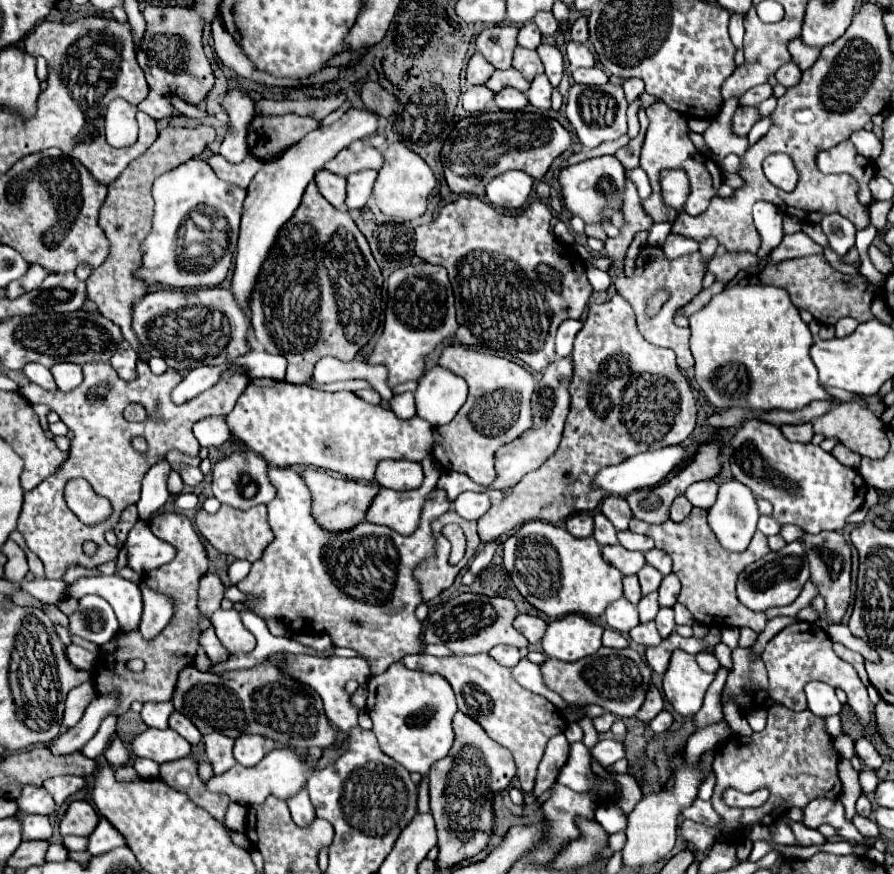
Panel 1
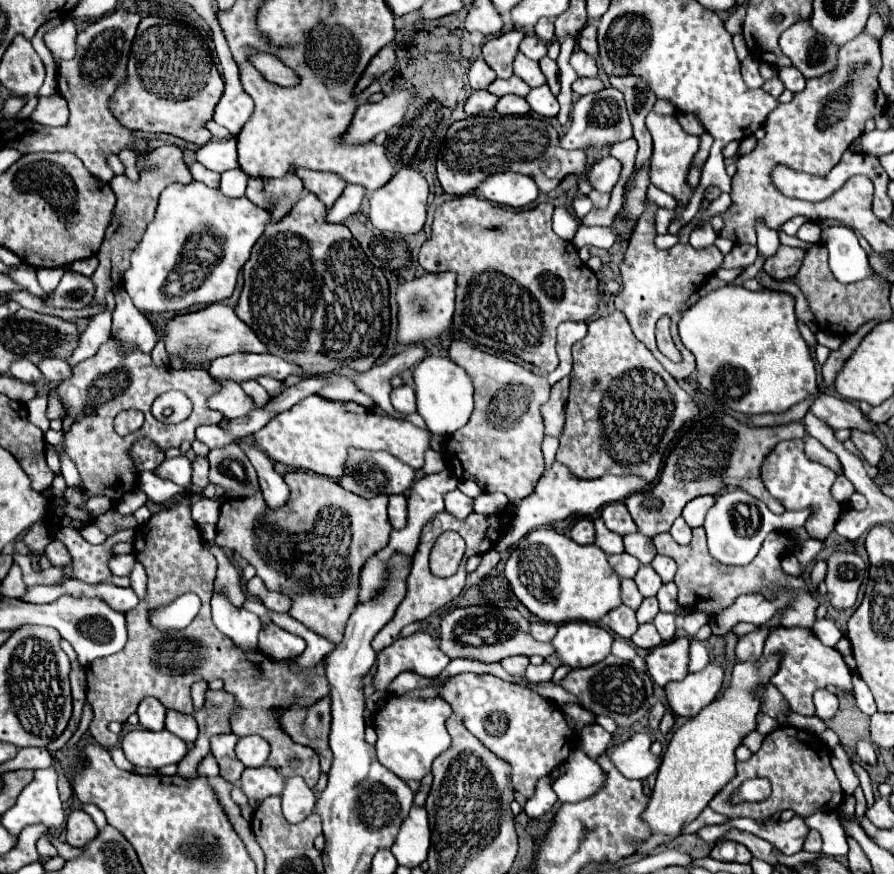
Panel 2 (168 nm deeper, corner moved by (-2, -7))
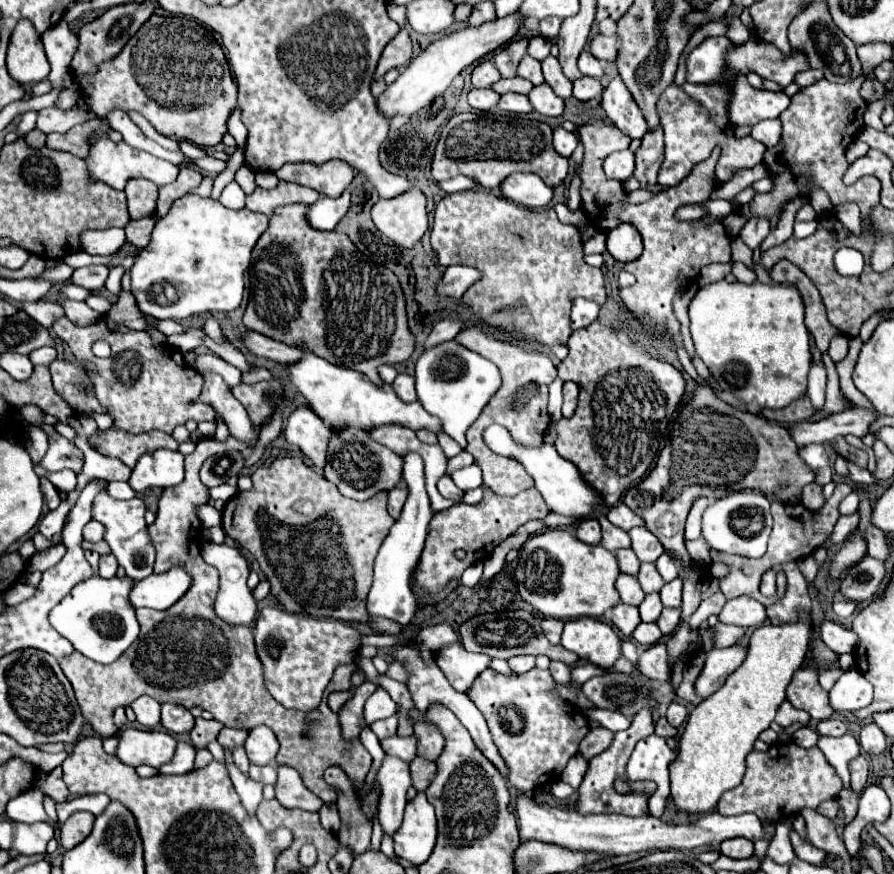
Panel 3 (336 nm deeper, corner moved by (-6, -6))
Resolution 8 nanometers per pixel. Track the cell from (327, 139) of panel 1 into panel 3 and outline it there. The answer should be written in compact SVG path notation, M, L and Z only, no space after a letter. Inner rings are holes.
M515 11L513 15L507 15L503 19L485 23L481 27L465 27L461 31L455 31L443 39L433 41L431 45L427 45L421 53L417 53L409 67L385 89L385 93L379 97L379 109L387 115L393 117L395 113L403 113L403 115L413 115L419 109L427 107L433 103L435 97L443 95L445 89L451 85L451 81L463 73L471 63L475 63L477 59L489 55L491 51L499 49L501 45L509 43L521 29L523 25L523 15L521 11Z

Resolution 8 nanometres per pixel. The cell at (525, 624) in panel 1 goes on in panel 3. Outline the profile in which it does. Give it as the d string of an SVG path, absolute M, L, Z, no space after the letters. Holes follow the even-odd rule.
M543 619L543 621L541 621L541 627L543 627L543 631L545 631L545 637L547 637L553 645L559 643L561 633L563 633L563 625L565 625L565 621L561 621L561 619Z

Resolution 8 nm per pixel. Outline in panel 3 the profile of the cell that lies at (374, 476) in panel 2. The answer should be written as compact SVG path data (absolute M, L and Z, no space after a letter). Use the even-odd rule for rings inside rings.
M341 429L333 439L329 441L329 453L327 453L327 463L325 463L325 479L337 485L341 495L355 499L355 501L365 501L379 493L381 489L389 491L401 481L401 469L403 469L403 459L389 451L385 445L369 439L369 431L363 429Z

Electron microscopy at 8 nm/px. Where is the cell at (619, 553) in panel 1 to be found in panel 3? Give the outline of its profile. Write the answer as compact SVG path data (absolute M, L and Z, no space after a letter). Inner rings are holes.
M619 549L615 555L617 555L617 561L619 561L621 573L637 575L637 571L639 571L639 559L637 559L633 549Z

